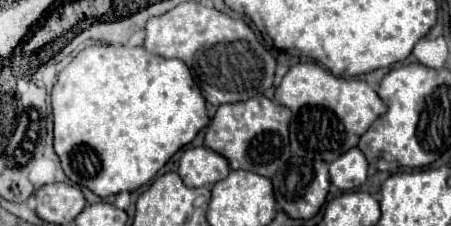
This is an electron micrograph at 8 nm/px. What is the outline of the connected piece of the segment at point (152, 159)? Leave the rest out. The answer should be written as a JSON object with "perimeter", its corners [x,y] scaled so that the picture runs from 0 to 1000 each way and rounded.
{"perimeter":[[[193,204],[131,327],[118,389],[122,673],[135,708],[140,761],[157,805],[193,823],[224,876],[313,832],[397,655],[419,637],[459,540],[455,434],[428,363],[415,283],[397,257],[335,239],[317,204]]]}

